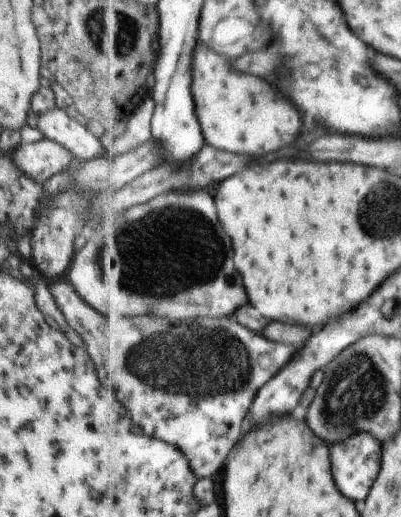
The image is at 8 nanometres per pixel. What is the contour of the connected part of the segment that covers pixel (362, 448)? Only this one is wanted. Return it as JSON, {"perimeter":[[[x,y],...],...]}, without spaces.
{"perimeter":[[[359,432],[333,446],[333,474],[341,492],[353,500],[365,500],[381,470],[381,442],[369,432]]]}

